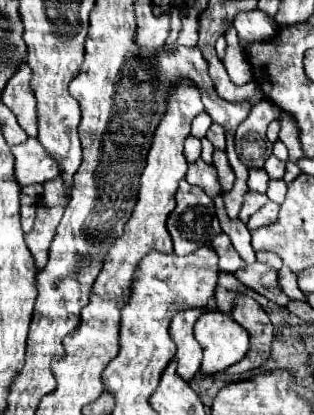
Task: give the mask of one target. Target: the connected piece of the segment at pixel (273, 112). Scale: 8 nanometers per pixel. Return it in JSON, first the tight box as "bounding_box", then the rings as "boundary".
{"bounding_box":[235,100,279,168],"boundary":[[[265,100],[265,116],[247,118],[239,124],[235,132],[235,150],[239,160],[247,168],[263,168],[265,160],[271,156],[271,142],[265,136],[269,122],[279,118],[279,108]]]}

